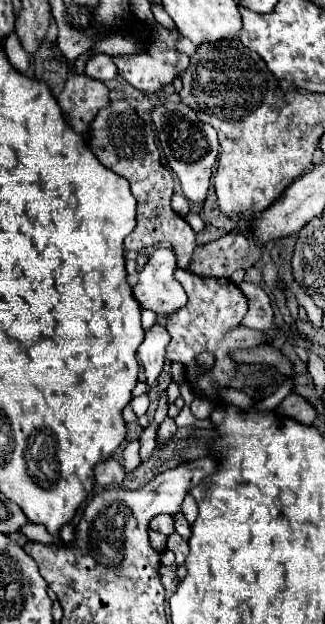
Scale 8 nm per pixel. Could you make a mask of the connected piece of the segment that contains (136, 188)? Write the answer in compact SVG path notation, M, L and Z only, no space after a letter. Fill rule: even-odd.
M117 99L105 105L95 121L91 123L91 139L89 147L97 155L97 159L117 175L125 177L131 185L131 193L137 199L137 227L125 239L125 251L141 251L161 241L169 241L177 255L183 255L183 269L189 267L195 243L195 231L171 209L173 195L173 177L161 165L161 155L155 143L155 131L149 123L145 123L135 107L127 99Z

